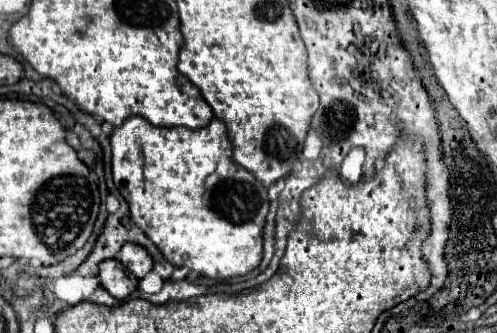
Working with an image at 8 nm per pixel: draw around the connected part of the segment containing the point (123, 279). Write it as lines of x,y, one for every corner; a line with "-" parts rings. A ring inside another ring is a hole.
118,260
102,262
98,278
102,282
102,288
106,288
114,298
126,298
138,288
138,280
134,278
134,274
126,274
124,266

